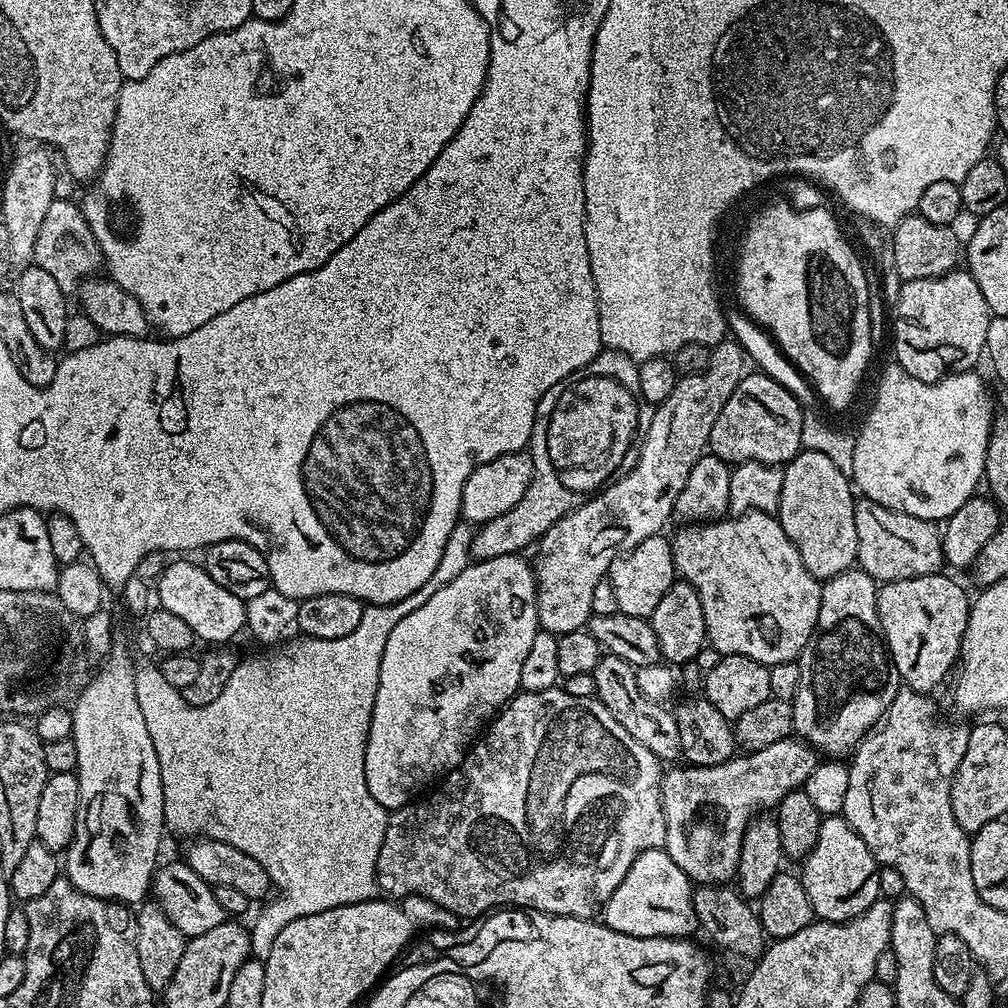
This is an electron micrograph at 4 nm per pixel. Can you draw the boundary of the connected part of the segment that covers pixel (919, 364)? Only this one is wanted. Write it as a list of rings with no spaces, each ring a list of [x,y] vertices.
[[[953,270],[938,278],[918,278],[906,280],[899,285],[900,293],[894,304],[894,319],[890,324],[890,340],[896,343],[895,363],[906,369],[914,378],[927,384],[951,376],[953,372],[971,372],[976,363],[985,355],[987,327],[993,315],[988,310],[978,282],[974,282],[972,273],[967,270]]]

